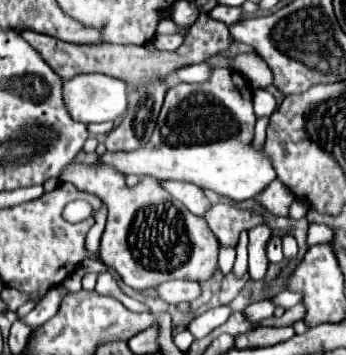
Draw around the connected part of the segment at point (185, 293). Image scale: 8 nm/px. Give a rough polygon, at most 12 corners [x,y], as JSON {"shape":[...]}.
{"shape":[[179,281],[161,283],[159,299],[177,305],[193,301],[201,293],[199,283]]}

